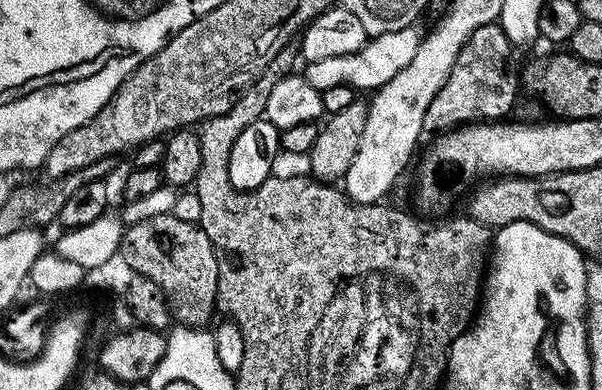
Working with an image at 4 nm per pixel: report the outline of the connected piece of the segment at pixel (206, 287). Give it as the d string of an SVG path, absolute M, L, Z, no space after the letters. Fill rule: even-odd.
M173 214L149 217L124 228L120 252L136 274L151 277L163 289L172 318L180 326L205 329L214 322L219 285L217 251L200 225L181 221Z

